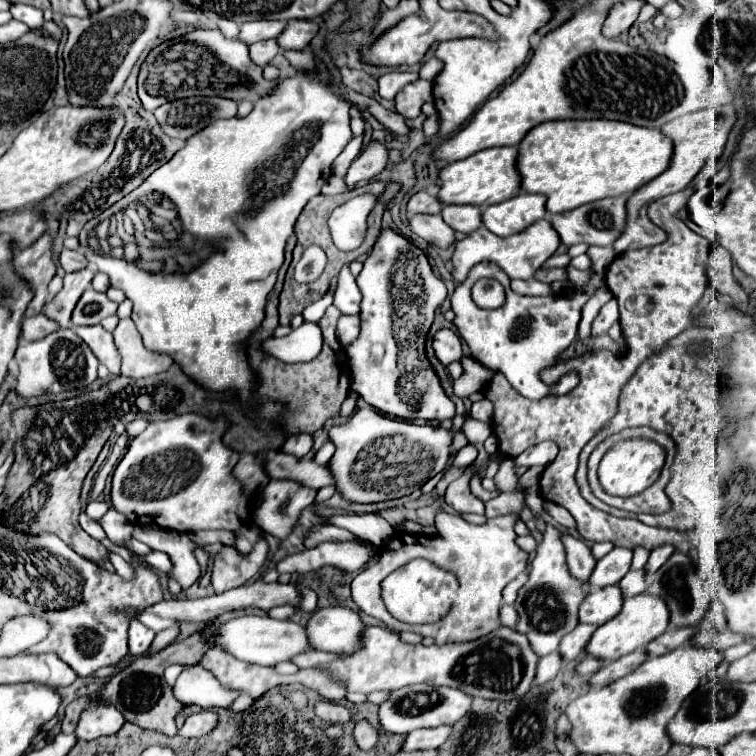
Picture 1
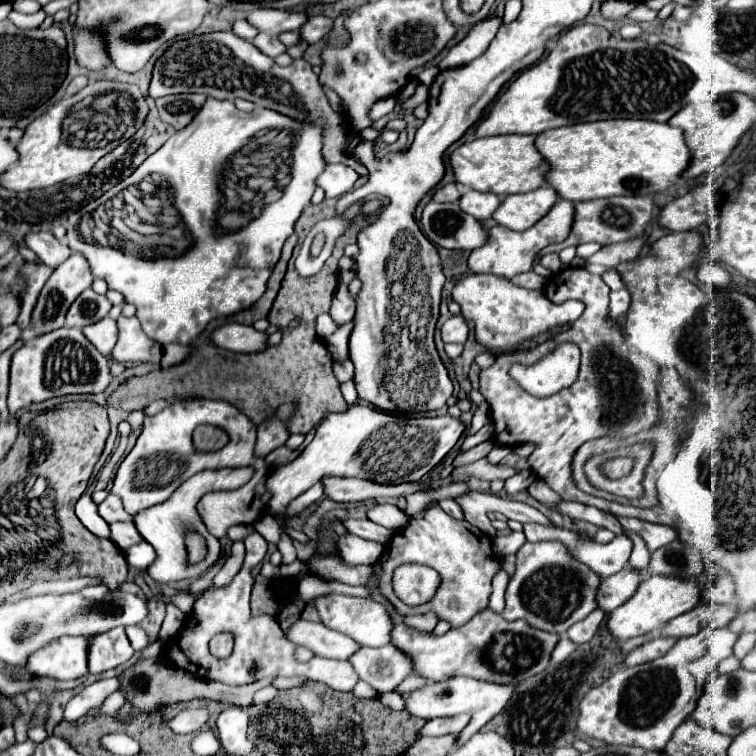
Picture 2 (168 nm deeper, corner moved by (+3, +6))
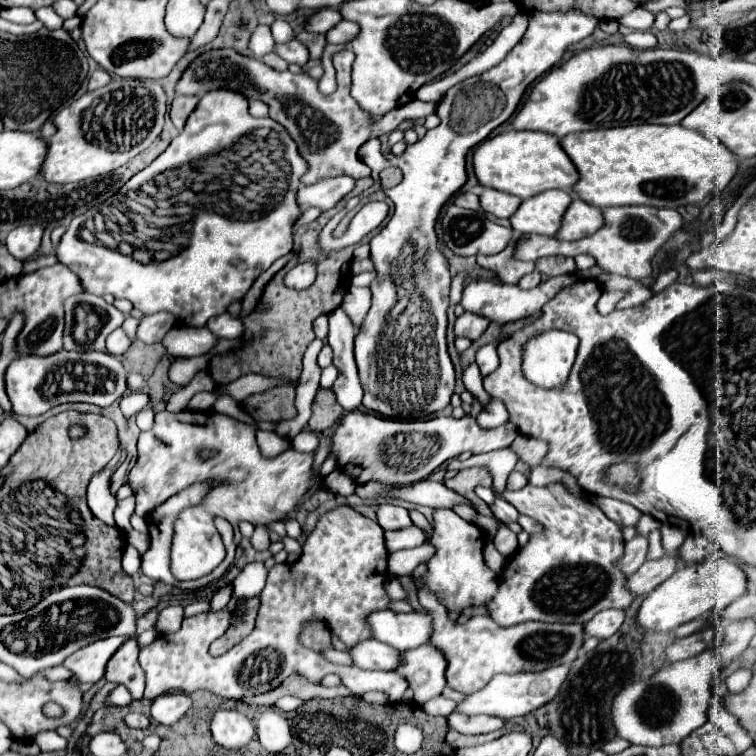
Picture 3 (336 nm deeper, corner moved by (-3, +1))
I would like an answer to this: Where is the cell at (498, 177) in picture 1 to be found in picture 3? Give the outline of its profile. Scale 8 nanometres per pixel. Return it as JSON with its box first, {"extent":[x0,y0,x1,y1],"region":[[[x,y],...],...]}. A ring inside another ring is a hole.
{"extent":[474,131,578,199],"region":[[[506,131],[474,147],[474,175],[480,185],[530,199],[542,191],[570,191],[578,181],[578,171],[562,151],[558,137],[542,131]]]}

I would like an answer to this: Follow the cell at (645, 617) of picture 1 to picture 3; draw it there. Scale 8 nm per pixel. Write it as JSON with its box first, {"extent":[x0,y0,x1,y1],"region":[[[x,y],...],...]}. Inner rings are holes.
{"extent":[636,551,746,631],"region":[[[720,551],[708,555],[704,563],[678,567],[664,583],[660,583],[640,605],[636,613],[636,623],[642,629],[654,629],[654,631],[674,631],[678,625],[694,621],[694,619],[706,619],[712,609],[724,609],[728,603],[732,603],[736,597],[746,593],[746,575],[742,569],[730,561],[720,557]]]}

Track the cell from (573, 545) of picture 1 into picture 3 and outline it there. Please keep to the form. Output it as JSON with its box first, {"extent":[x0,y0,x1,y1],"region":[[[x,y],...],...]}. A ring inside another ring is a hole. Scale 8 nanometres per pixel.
{"extent":[380,481,474,507],"region":[[[420,481],[420,483],[412,483],[408,487],[402,489],[390,489],[384,491],[380,497],[384,499],[398,499],[398,501],[410,501],[416,505],[428,505],[428,507],[454,507],[454,505],[470,505],[474,507],[466,497],[458,495],[456,491],[450,491],[444,483],[436,483],[436,481]]]}

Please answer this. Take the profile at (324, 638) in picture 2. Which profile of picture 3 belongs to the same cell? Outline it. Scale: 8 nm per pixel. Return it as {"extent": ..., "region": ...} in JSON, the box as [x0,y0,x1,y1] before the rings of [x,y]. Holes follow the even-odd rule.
{"extent":[348,639,398,671],"region":[[[364,639],[356,645],[350,645],[348,655],[352,657],[352,663],[360,669],[382,669],[392,671],[398,665],[398,651],[376,641],[376,639]]]}

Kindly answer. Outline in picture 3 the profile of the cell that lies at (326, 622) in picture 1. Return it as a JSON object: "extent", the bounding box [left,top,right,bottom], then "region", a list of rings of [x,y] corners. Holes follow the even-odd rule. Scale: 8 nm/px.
{"extent":[364,609,432,651],"region":[[[390,609],[372,611],[364,623],[372,631],[372,637],[396,647],[398,651],[406,651],[412,647],[420,647],[428,641],[432,631],[432,621],[426,613],[394,613]]]}

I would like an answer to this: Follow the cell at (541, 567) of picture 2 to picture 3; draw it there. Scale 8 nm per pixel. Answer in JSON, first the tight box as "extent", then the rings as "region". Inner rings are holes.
{"extent":[488,483,632,625],"region":[[[554,483],[548,489],[540,489],[534,485],[526,485],[518,491],[504,491],[502,497],[512,503],[522,515],[534,517],[544,525],[544,531],[536,537],[530,537],[526,547],[520,547],[506,563],[504,573],[498,577],[500,591],[492,605],[488,603],[488,611],[492,619],[502,625],[518,625],[524,621],[542,621],[542,623],[588,623],[598,611],[604,609],[624,609],[630,605],[632,595],[624,591],[624,575],[614,567],[614,561],[622,555],[624,541],[622,529],[610,521],[596,505],[586,499],[576,499],[562,485]]]}

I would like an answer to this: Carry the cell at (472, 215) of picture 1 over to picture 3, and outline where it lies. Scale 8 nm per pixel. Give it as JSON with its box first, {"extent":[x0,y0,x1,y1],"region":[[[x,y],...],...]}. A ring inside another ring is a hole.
{"extent":[480,189,522,219],"region":[[[484,189],[480,193],[480,207],[484,213],[490,213],[498,219],[508,219],[516,209],[518,205],[522,203],[522,199],[516,199],[508,193],[500,193],[496,189]]]}

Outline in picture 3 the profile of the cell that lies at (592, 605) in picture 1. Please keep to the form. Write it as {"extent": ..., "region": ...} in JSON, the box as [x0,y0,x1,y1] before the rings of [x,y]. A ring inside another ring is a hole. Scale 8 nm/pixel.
{"extent":[626,555,676,597],"region":[[[666,555],[664,559],[656,561],[646,561],[636,573],[632,573],[626,579],[626,589],[630,591],[632,597],[648,595],[654,587],[658,587],[664,579],[668,579],[668,575],[672,575],[674,569],[676,561],[672,559],[672,555]]]}

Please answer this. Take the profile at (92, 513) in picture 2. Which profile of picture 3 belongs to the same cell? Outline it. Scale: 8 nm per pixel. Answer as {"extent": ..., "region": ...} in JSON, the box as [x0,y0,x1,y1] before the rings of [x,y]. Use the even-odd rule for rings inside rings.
{"extent":[86,469,116,527],"region":[[[104,469],[98,475],[94,475],[94,479],[88,485],[88,493],[86,493],[88,509],[92,511],[92,515],[110,527],[114,527],[112,511],[116,507],[116,499],[110,491],[112,473],[114,473],[114,469]]]}

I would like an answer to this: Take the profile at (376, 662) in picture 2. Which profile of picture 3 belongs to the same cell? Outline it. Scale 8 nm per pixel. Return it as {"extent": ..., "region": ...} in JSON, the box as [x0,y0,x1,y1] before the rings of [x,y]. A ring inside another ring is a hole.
{"extent":[394,645,446,703],"region":[[[424,645],[404,651],[400,655],[400,665],[394,669],[394,673],[408,679],[416,703],[424,703],[440,695],[440,691],[444,689],[444,667],[446,663],[444,657],[440,657],[440,651],[434,651],[434,647]]]}

